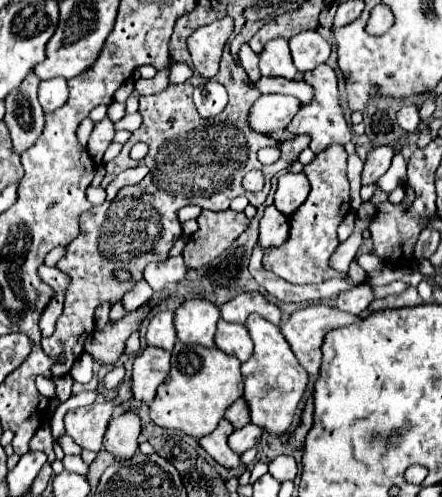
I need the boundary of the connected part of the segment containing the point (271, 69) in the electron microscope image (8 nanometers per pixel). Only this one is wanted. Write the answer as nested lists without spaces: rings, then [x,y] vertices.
[[[272,39],[266,43],[260,57],[260,73],[268,77],[296,79],[296,67],[290,57],[290,47],[286,39]]]

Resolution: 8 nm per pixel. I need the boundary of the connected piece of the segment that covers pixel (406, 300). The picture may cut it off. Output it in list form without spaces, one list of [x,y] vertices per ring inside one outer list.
[[[408,287],[404,293],[400,295],[392,295],[392,297],[384,297],[384,299],[376,299],[370,303],[368,311],[378,311],[378,309],[398,309],[398,307],[414,307],[420,305],[422,299],[416,291],[416,287]]]

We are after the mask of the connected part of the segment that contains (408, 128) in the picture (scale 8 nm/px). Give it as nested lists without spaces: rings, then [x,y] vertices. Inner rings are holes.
[[[404,105],[398,111],[398,125],[406,131],[406,133],[414,133],[420,125],[420,115],[418,115],[418,107],[416,105]]]

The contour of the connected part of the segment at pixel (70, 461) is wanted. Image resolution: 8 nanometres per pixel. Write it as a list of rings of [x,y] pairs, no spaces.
[[[65,455],[62,463],[65,470],[87,476],[89,466],[83,462],[81,456]]]

